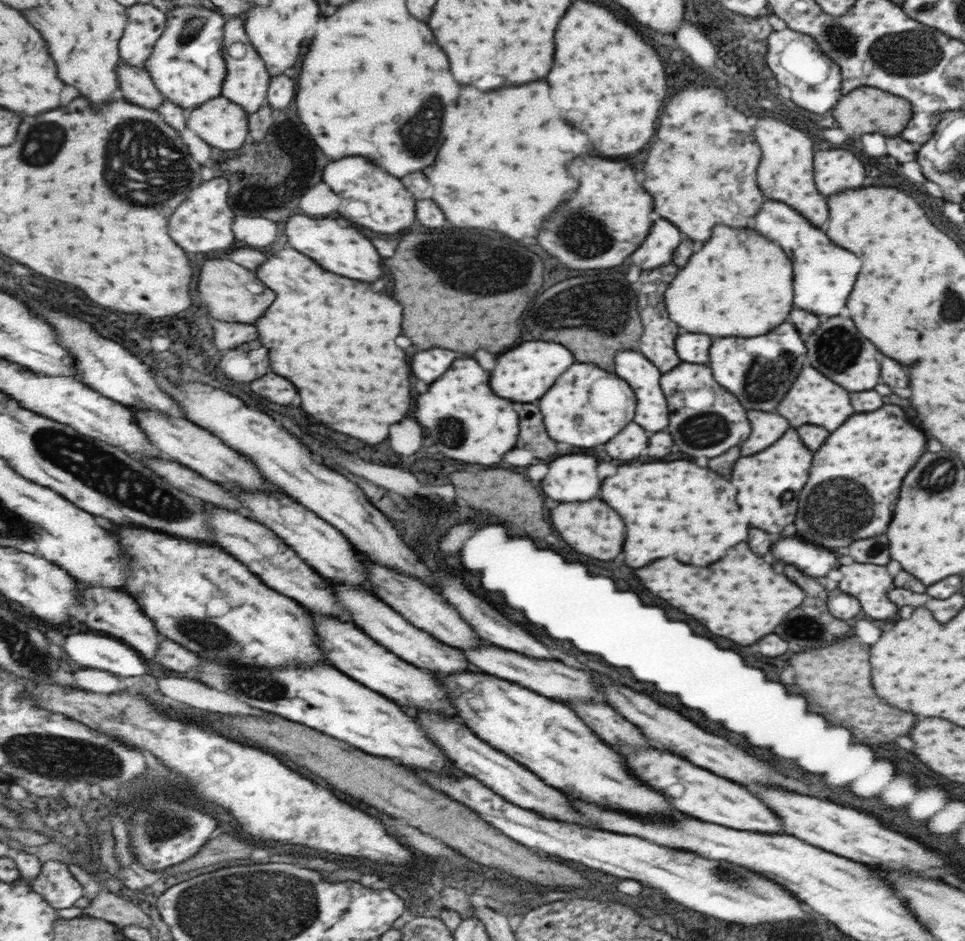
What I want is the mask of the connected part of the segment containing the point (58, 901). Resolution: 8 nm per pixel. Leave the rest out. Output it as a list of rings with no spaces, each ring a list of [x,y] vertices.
[[[49,862],[43,868],[43,874],[35,880],[33,888],[41,892],[53,908],[73,908],[77,900],[85,898],[81,880],[73,874],[71,866],[63,862]]]

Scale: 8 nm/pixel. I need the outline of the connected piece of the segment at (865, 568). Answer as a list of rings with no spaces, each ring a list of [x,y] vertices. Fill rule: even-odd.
[[[849,564],[839,566],[843,578],[839,590],[855,596],[861,610],[875,620],[889,620],[895,616],[897,606],[887,600],[887,592],[893,590],[893,580],[885,566],[875,564]]]

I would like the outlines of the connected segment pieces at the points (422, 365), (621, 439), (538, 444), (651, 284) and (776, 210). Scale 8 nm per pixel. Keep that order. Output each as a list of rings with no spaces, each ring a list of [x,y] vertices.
[[[443,348],[419,352],[411,358],[413,360],[413,374],[423,382],[433,382],[451,366],[453,358],[455,358],[455,354],[451,350],[443,350]]]
[[[629,424],[629,428],[625,428],[625,432],[621,432],[621,436],[617,436],[617,440],[609,440],[609,444],[605,444],[605,454],[617,460],[633,460],[641,454],[641,450],[647,446],[647,434],[637,426],[637,424]]]
[[[513,404],[513,410],[517,412],[519,418],[519,438],[515,448],[523,448],[529,450],[535,458],[551,458],[551,456],[563,456],[565,450],[567,454],[587,454],[587,450],[577,450],[571,448],[567,444],[557,444],[555,440],[551,440],[545,430],[543,430],[543,422],[541,422],[541,414],[537,404]]]
[[[661,266],[655,268],[651,272],[643,272],[639,274],[639,280],[635,282],[635,288],[639,292],[639,296],[645,298],[645,302],[641,304],[641,312],[645,312],[641,316],[641,320],[645,320],[645,336],[641,336],[641,348],[637,352],[645,352],[645,356],[649,360],[653,360],[653,364],[657,364],[657,368],[661,368],[661,372],[669,372],[671,368],[675,368],[679,364],[679,358],[673,350],[673,340],[677,336],[677,324],[673,324],[673,320],[667,314],[667,306],[665,306],[665,290],[669,286],[669,282],[677,276],[677,268],[675,266]]]
[[[765,202],[765,208],[757,212],[757,224],[753,226],[761,236],[773,240],[793,264],[793,304],[801,310],[815,312],[817,316],[833,318],[845,306],[845,298],[853,288],[861,262],[851,252],[829,244],[827,236],[803,220],[797,212],[781,202]]]

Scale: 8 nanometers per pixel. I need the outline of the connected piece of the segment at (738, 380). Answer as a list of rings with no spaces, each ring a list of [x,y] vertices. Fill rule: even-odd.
[[[781,324],[781,328],[773,328],[773,332],[767,332],[765,336],[717,338],[713,340],[713,360],[709,360],[717,384],[733,392],[745,408],[761,412],[775,412],[779,400],[789,390],[803,364],[805,346],[801,334],[797,334],[791,324]]]

